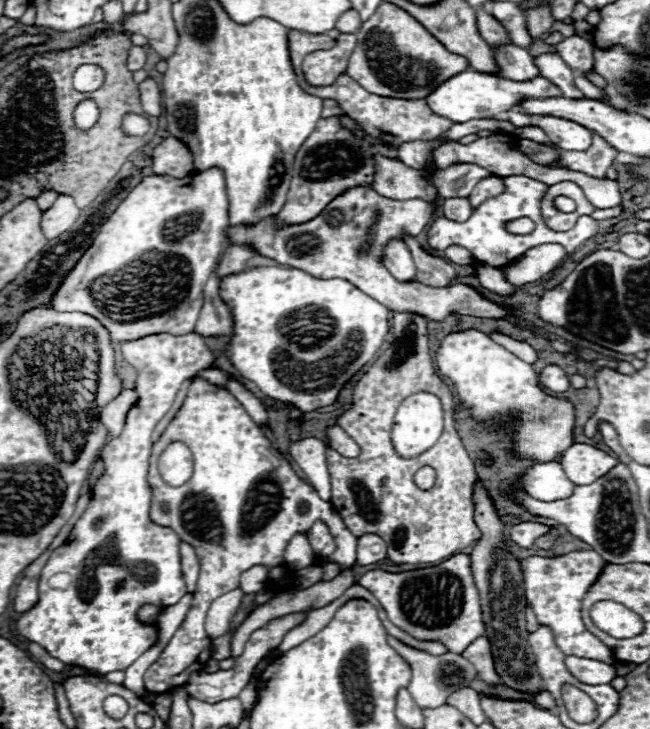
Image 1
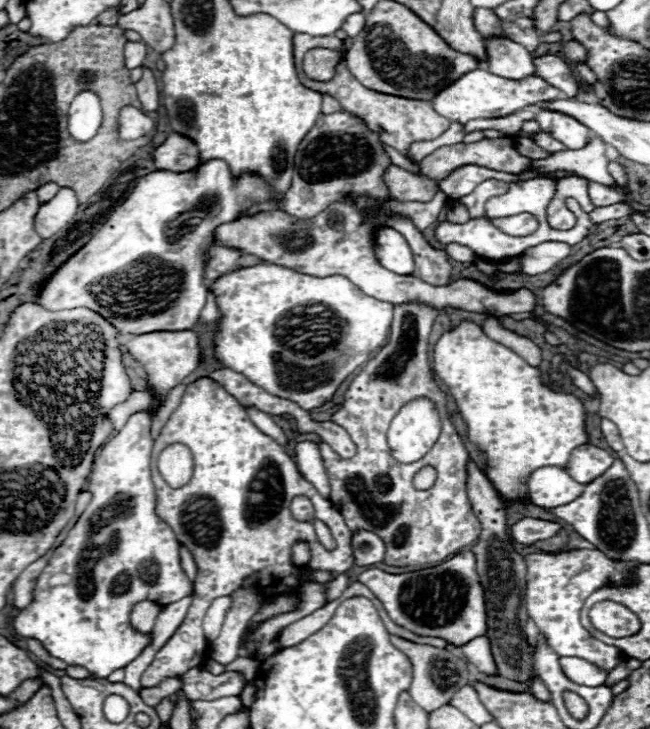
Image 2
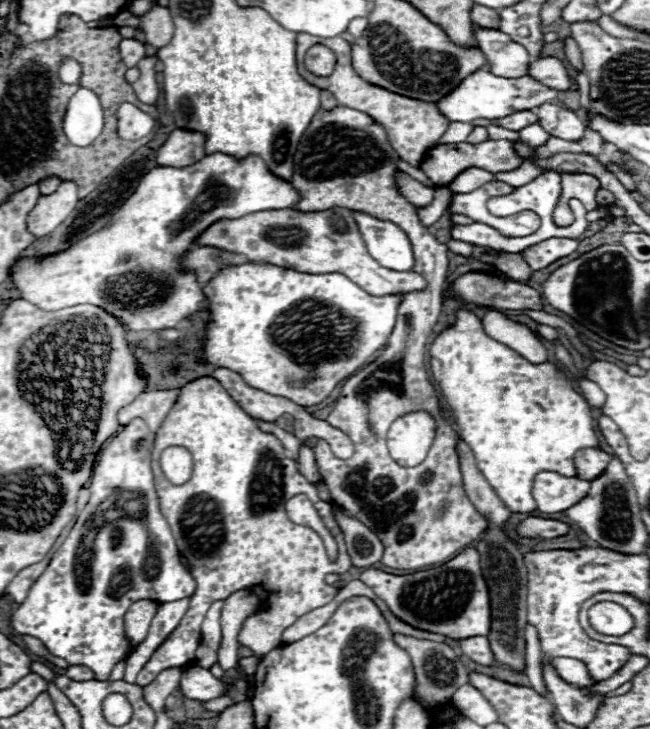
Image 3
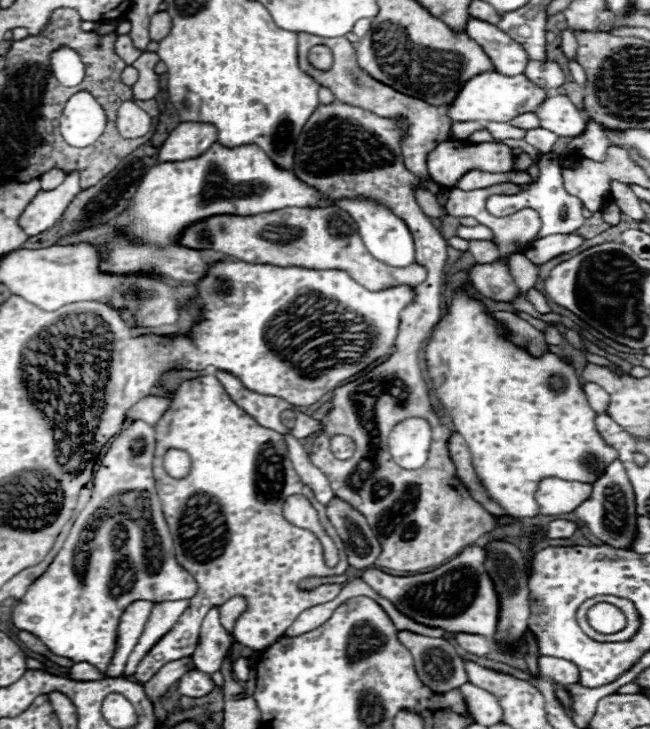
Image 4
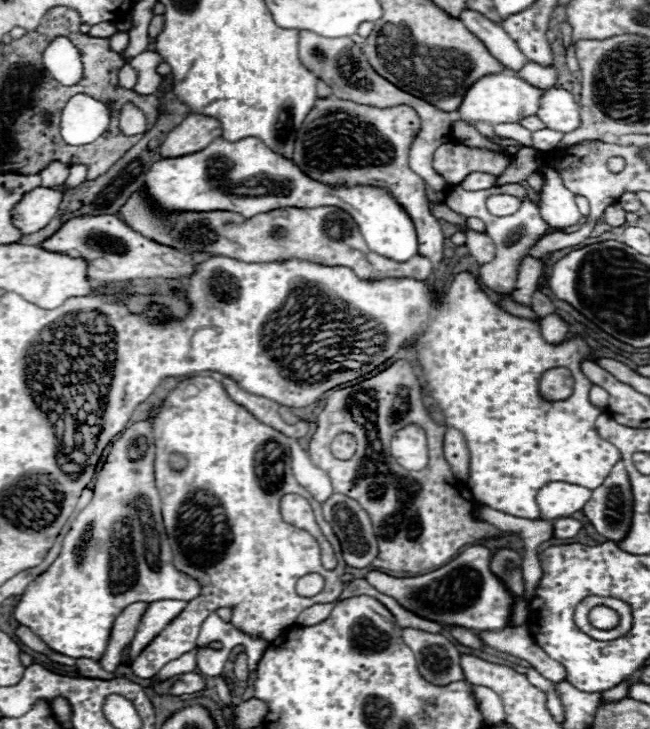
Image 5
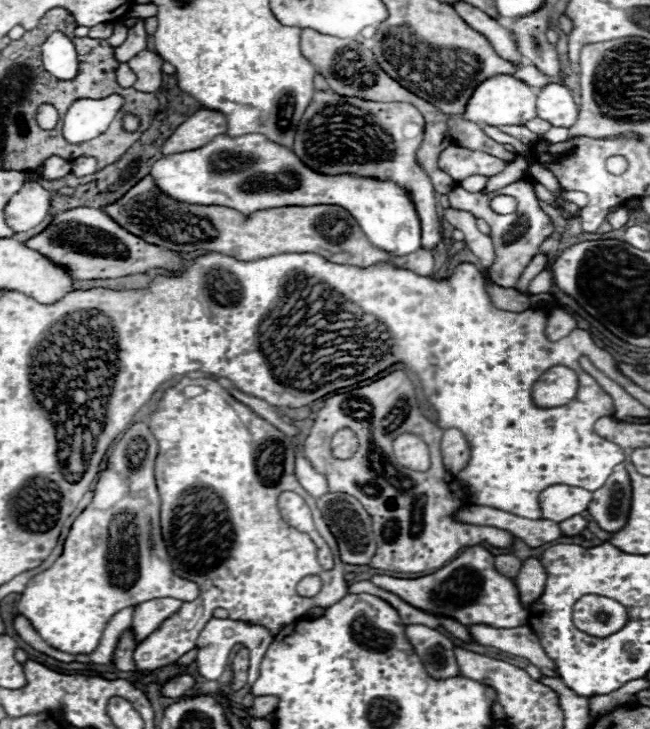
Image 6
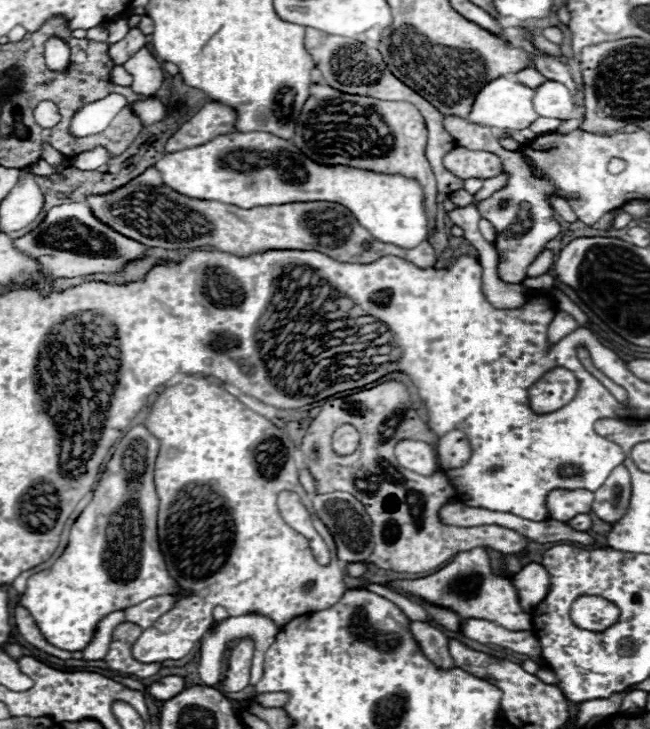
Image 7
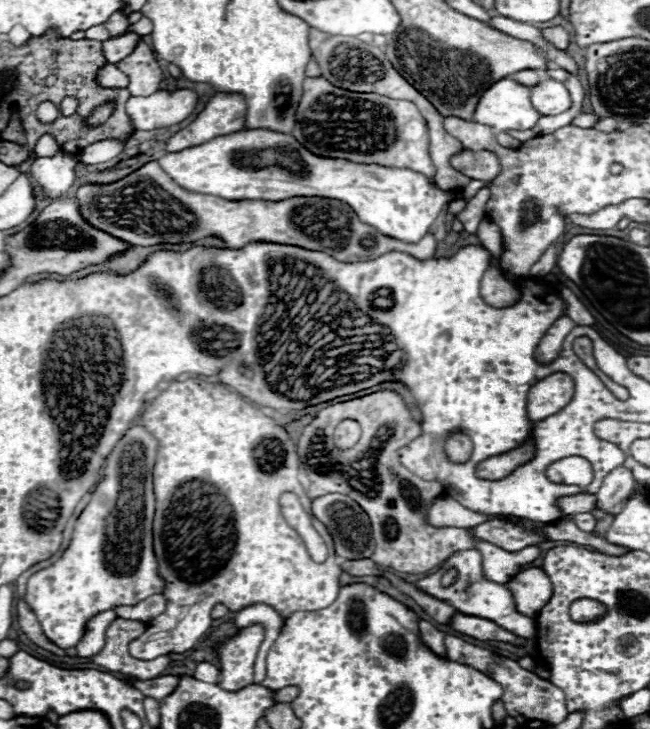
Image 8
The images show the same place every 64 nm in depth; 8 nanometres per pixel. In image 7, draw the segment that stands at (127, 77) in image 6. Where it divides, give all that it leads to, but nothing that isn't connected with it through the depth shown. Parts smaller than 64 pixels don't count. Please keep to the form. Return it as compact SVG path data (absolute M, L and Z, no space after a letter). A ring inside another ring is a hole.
M114 66L114 70L110 72L110 80L114 84L120 84L120 86L130 86L132 84L132 76L122 66Z

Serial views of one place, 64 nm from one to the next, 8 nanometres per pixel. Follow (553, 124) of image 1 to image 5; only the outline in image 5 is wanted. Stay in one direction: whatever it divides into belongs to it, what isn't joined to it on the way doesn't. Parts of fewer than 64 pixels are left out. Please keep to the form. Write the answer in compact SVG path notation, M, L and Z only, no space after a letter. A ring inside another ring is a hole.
M548 88L544 90L538 104L538 118L546 124L546 128L570 132L580 126L580 106L574 102L574 96L564 88Z

